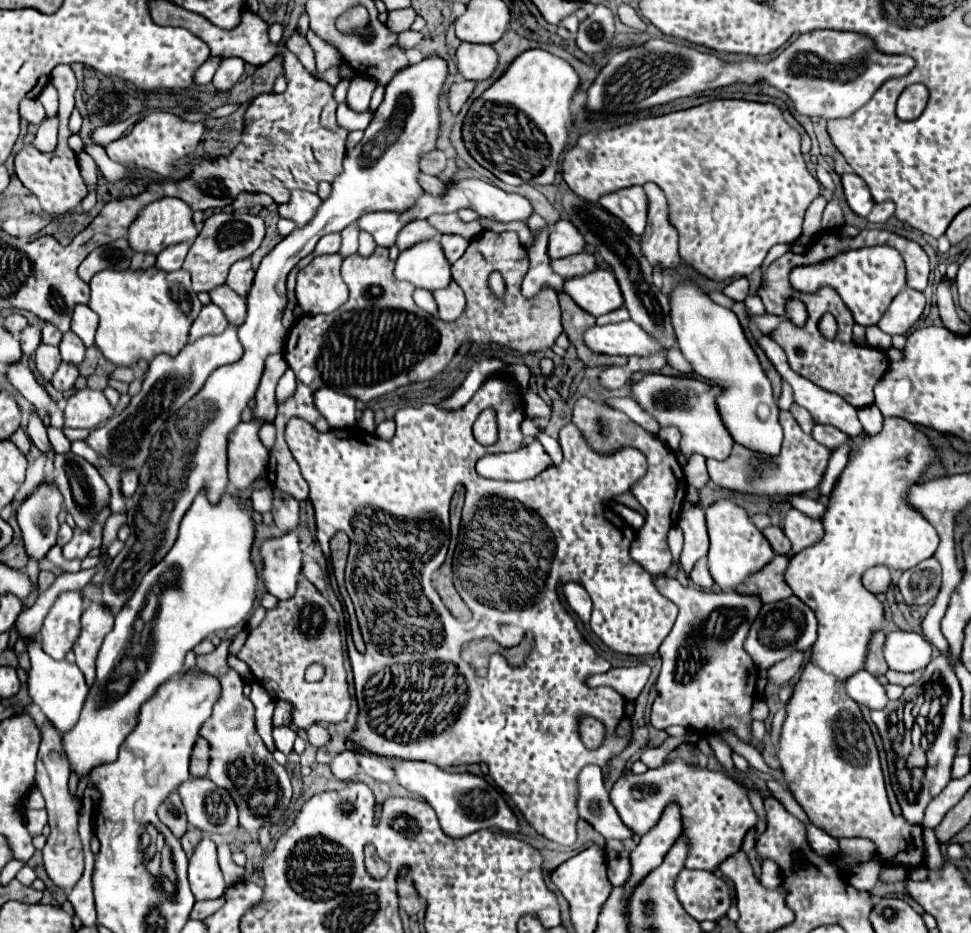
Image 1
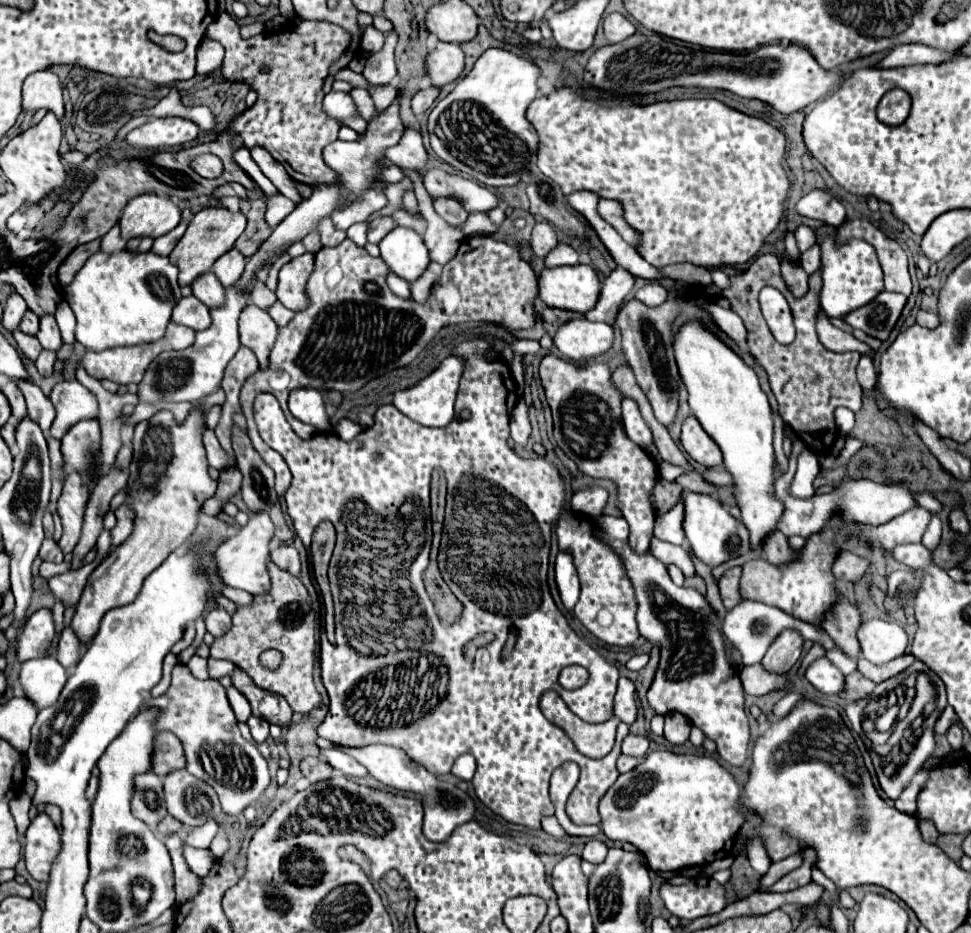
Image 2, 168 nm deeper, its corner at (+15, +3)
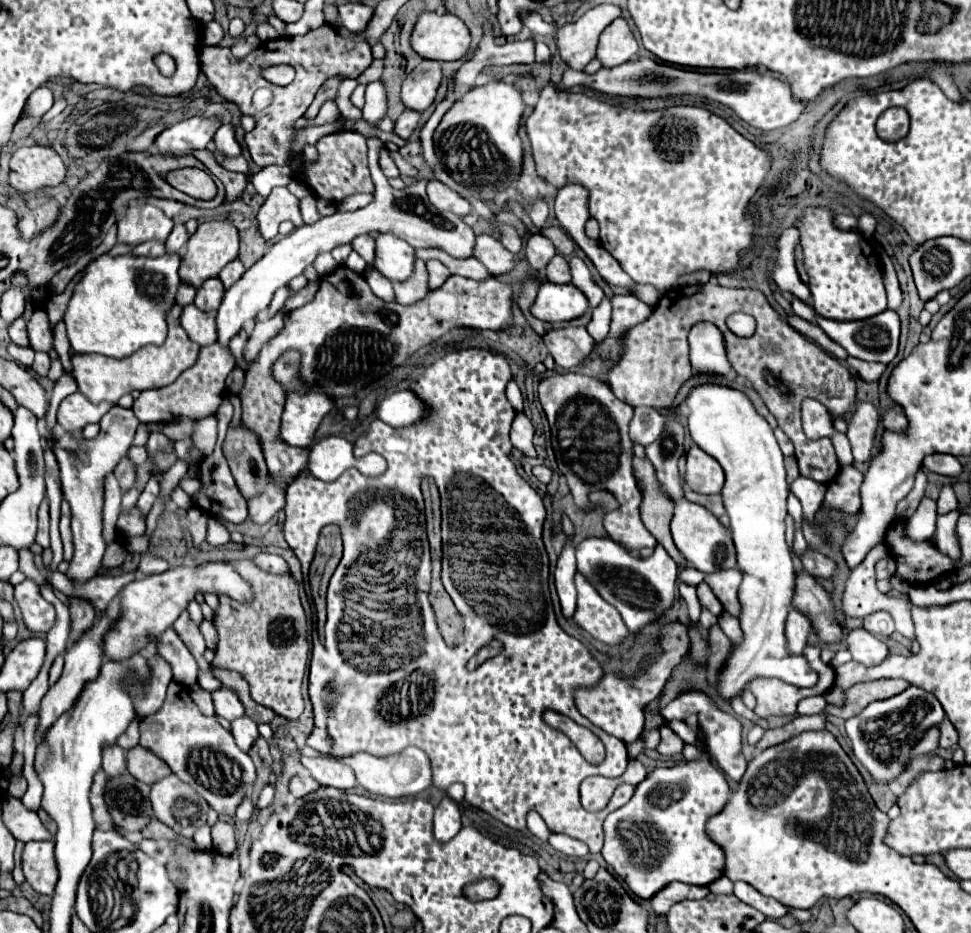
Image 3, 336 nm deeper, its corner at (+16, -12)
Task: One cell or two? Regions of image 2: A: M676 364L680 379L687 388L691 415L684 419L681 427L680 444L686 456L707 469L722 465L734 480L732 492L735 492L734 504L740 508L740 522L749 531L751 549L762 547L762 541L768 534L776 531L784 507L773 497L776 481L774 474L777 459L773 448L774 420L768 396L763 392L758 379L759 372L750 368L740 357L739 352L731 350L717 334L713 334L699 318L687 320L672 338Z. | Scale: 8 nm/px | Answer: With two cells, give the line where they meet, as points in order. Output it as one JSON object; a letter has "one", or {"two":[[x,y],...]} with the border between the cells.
{"A":{"two":[[693,413],[702,429],[720,450],[722,464]]}}

